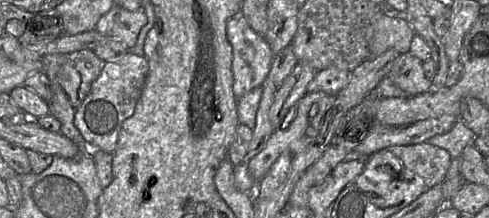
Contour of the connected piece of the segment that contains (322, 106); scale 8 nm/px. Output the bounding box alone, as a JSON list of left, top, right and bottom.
[248,91,336,183]

